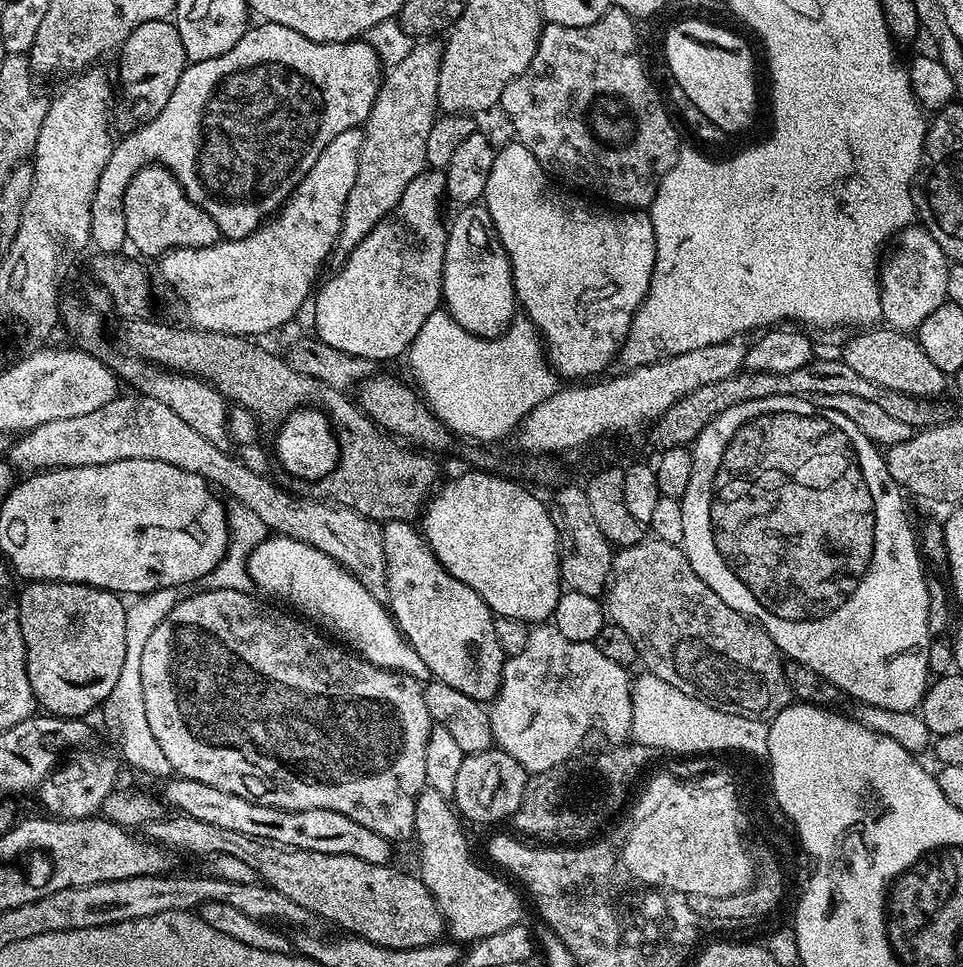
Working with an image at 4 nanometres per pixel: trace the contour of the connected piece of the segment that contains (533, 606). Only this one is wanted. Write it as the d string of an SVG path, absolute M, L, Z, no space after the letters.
M467 470L461 474L457 480L452 480L448 485L441 487L429 499L426 507L422 512L422 531L424 539L434 550L438 559L442 562L442 566L446 566L446 570L450 574L454 574L454 578L458 578L458 582L466 582L466 586L470 586L470 590L474 590L484 599L488 609L497 617L505 616L510 619L518 619L525 622L544 622L544 620L553 615L556 610L556 604L562 595L562 581L560 578L560 543L558 542L558 534L554 530L554 522L552 514L547 503L544 504L531 492L528 488L523 488L520 484L515 484L512 480L507 480L504 476L492 476L488 470Z

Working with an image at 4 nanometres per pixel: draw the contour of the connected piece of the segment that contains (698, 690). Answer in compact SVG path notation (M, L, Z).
M645 538L634 546L619 549L612 558L612 579L606 593L606 612L611 623L622 626L622 630L626 630L626 634L630 634L630 639L633 640L636 647L639 663L641 665L644 663L648 667L645 669L651 675L662 678L662 682L674 686L674 690L682 690L682 694L686 694L690 698L698 698L726 714L738 714L742 718L765 722L770 722L783 708L787 708L789 704L793 703L794 697L784 669L786 660L778 645L756 621L750 620L738 610L726 606L726 602L722 602L722 598L718 598L718 594L714 594L714 590L710 590L710 586L706 586L706 582L702 582L702 578L698 578L698 574L694 574L694 566L690 566L688 556L679 544L667 544L655 538Z

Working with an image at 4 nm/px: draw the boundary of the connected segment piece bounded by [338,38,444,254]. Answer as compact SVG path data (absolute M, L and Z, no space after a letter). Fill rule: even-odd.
M424 38L413 43L410 54L398 66L387 69L383 77L380 92L376 96L374 106L370 110L367 122L362 125L364 142L358 162L358 178L354 182L354 190L346 200L346 210L342 218L340 231L341 253L353 252L360 245L362 238L374 230L374 226L389 214L395 213L396 204L402 198L402 190L414 182L418 173L426 168L426 137L430 134L430 126L438 115L438 76L440 74L440 59L444 56L444 49L432 38Z

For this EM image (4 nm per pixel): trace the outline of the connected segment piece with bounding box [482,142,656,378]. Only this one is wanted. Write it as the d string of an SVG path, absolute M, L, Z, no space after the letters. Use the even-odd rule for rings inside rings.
M511 143L496 153L482 204L492 220L500 245L508 255L519 307L528 311L525 312L527 319L539 328L541 337L546 341L548 359L561 377L599 377L599 372L606 371L608 363L617 359L632 320L648 294L656 265L652 220L636 210L595 208L555 188L553 177L544 171L538 158L534 158L526 146Z

